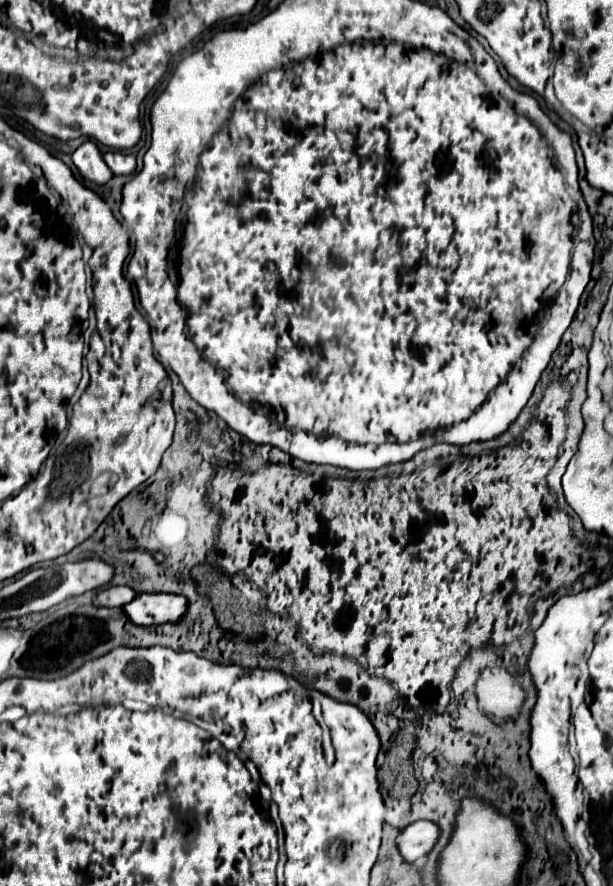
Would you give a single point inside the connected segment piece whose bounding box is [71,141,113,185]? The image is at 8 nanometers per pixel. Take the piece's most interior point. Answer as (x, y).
(87, 159)

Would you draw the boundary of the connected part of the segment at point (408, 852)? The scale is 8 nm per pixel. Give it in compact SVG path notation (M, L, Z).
M431 821L411 823L399 833L399 839L397 839L399 853L407 863L421 861L433 849L437 835L439 835L439 827Z

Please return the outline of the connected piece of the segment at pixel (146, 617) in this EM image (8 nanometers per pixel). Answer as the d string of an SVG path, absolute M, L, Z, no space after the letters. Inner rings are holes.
M139 593L131 603L123 605L123 613L137 625L175 623L187 611L187 599L173 593Z

